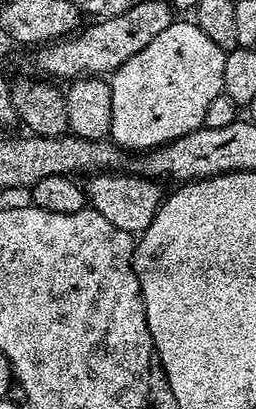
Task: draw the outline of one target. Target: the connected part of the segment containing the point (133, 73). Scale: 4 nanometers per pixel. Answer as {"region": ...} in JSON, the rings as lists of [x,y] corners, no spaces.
{"region":[[[175,19],[144,51],[136,51],[109,78],[112,91],[109,140],[120,149],[145,151],[203,128],[208,103],[223,96],[226,55],[227,50],[216,47],[193,20]]]}

